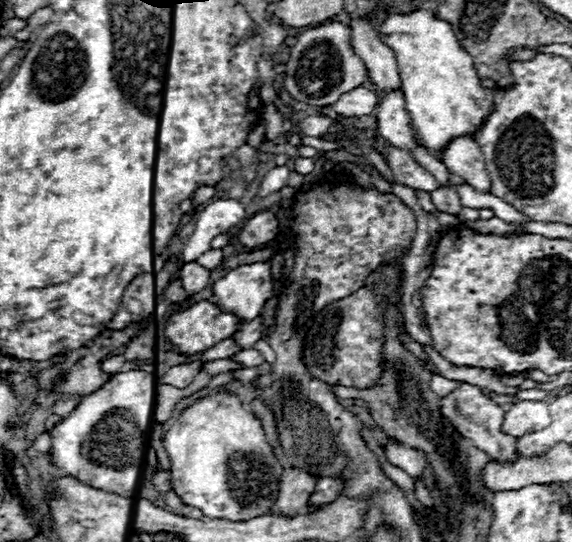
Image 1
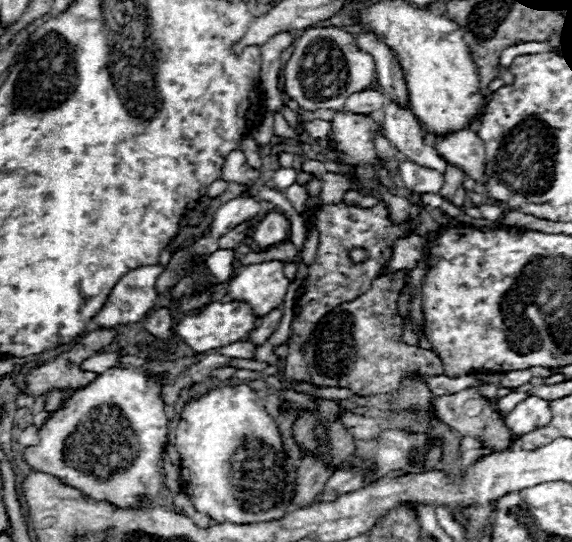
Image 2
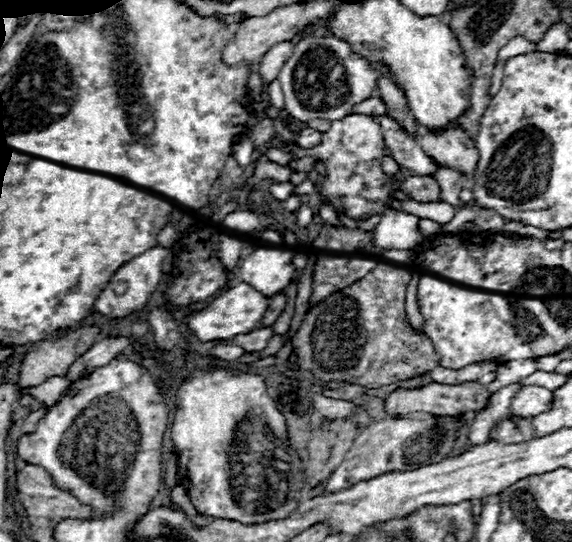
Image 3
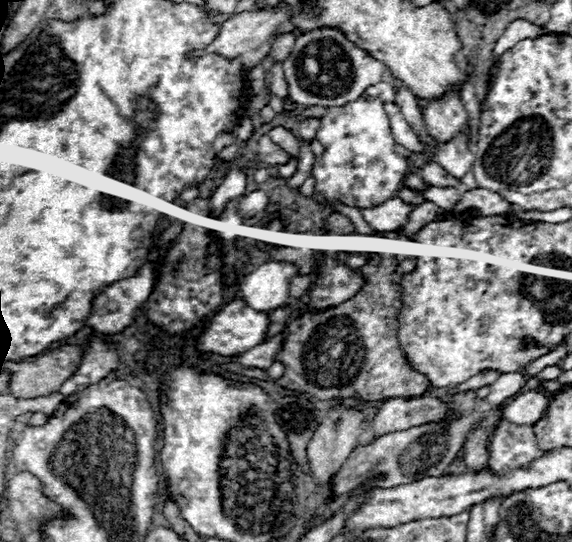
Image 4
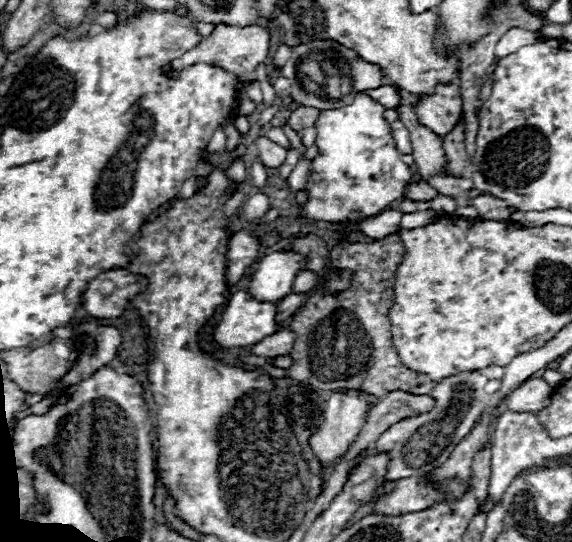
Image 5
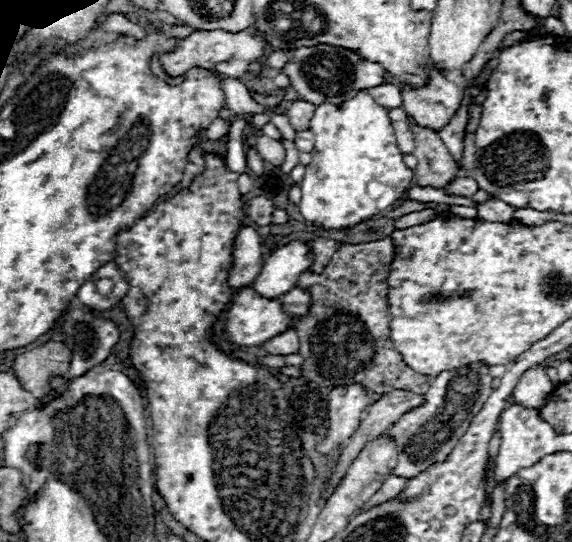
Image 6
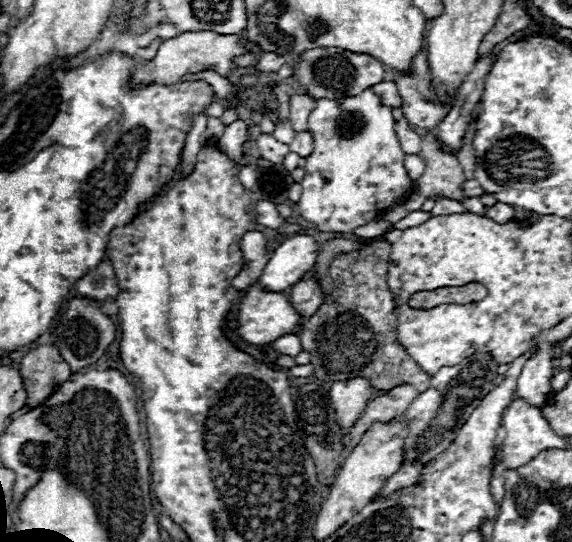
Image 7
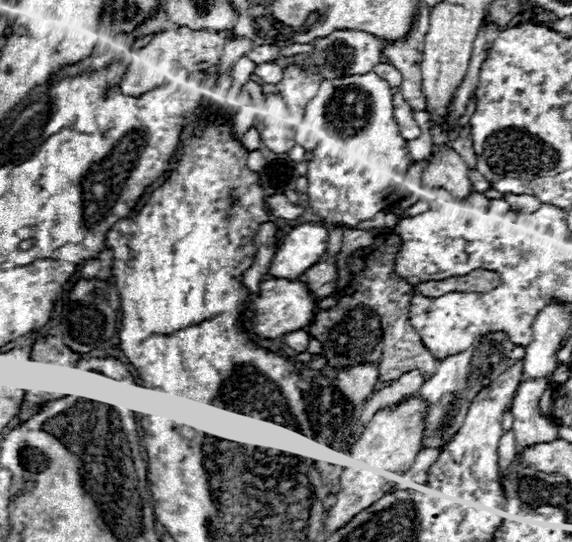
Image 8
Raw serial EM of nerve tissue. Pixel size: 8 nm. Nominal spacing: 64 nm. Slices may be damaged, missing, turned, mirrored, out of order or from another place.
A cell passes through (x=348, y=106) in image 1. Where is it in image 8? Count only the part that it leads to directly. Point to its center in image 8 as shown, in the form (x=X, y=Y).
(x=390, y=73)

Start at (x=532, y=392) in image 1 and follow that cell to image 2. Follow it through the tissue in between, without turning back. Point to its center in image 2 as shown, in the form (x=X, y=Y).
(x=506, y=404)

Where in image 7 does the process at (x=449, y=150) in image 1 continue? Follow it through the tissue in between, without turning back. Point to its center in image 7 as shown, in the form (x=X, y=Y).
(x=419, y=108)

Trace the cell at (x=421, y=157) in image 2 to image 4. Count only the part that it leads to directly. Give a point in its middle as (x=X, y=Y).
(x=402, y=133)

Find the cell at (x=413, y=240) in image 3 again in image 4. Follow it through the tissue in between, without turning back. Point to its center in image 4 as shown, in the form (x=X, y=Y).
(x=390, y=216)

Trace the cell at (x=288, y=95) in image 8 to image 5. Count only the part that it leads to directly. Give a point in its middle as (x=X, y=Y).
(x=302, y=117)

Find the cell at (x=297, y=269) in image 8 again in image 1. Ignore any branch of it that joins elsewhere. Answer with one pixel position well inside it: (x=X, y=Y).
(x=245, y=292)

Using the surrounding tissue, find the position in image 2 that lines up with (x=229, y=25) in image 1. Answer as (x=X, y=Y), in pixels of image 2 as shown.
(x=237, y=26)

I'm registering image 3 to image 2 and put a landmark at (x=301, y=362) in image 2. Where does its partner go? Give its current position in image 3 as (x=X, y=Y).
(x=304, y=351)

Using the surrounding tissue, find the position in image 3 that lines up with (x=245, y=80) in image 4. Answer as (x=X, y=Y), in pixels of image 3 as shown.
(x=241, y=93)

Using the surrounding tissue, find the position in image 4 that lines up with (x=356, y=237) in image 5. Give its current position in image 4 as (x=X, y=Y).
(x=357, y=231)

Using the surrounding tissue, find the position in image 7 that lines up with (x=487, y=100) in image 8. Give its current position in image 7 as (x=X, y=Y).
(x=489, y=112)

